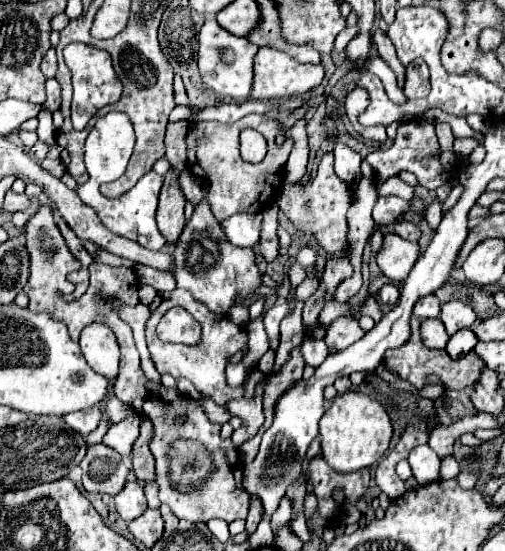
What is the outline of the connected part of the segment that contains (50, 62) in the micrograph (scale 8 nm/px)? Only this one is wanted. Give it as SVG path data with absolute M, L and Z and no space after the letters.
M48 52L48 54L44 56L44 60L42 60L42 64L40 64L40 68L42 68L42 73L47 79L55 77L56 62L57 62L57 56L56 54L54 54L54 52Z

